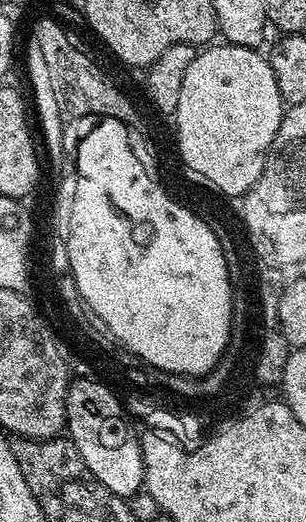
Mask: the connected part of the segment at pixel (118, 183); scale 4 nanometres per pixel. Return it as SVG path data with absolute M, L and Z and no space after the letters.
M103 116L101 118L95 119L93 121L94 124L90 129L87 130L86 133L82 136L82 141L78 144L78 177L74 180L74 192L72 188L72 195L68 200L68 223L66 225L66 244L67 244L67 258L69 260L69 272L73 276L73 287L78 287L78 292L82 297L80 297L81 303L85 305L87 309L97 319L102 319L100 322L101 327L105 329L107 333L114 340L118 342L121 347L125 348L127 351L134 354L138 360L141 361L144 365L149 365L151 368L158 368L160 371L166 372L177 372L180 375L186 375L190 377L203 377L213 366L218 362L222 357L222 353L225 351L227 344L230 341L230 328L231 328L231 288L229 282L229 268L226 265L226 260L224 258L224 250L221 248L220 242L217 240L216 235L212 234L212 230L210 229L209 223L205 219L203 221L200 217L197 216L196 213L193 212L190 208L185 208L182 204L177 204L176 201L173 200L172 197L169 196L168 193L165 192L164 189L161 188L160 185L157 184L156 181L153 180L152 177L146 173L147 165L144 163L144 160L141 155L136 151L135 145L132 143L132 133L127 130L124 126L124 122L120 122L116 118L112 118L111 116Z

